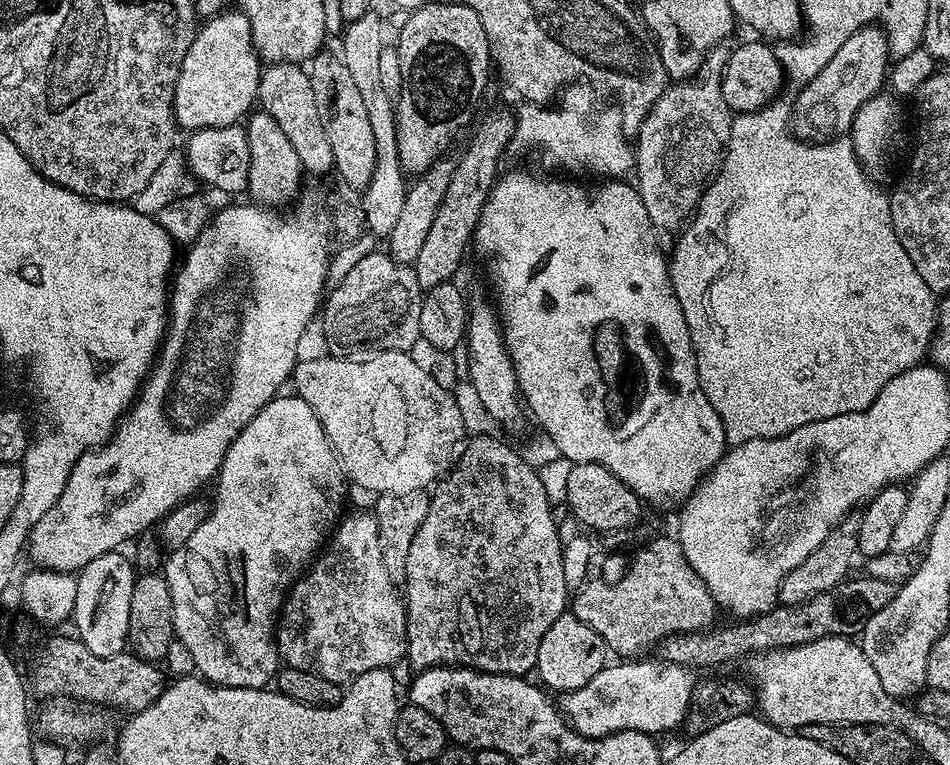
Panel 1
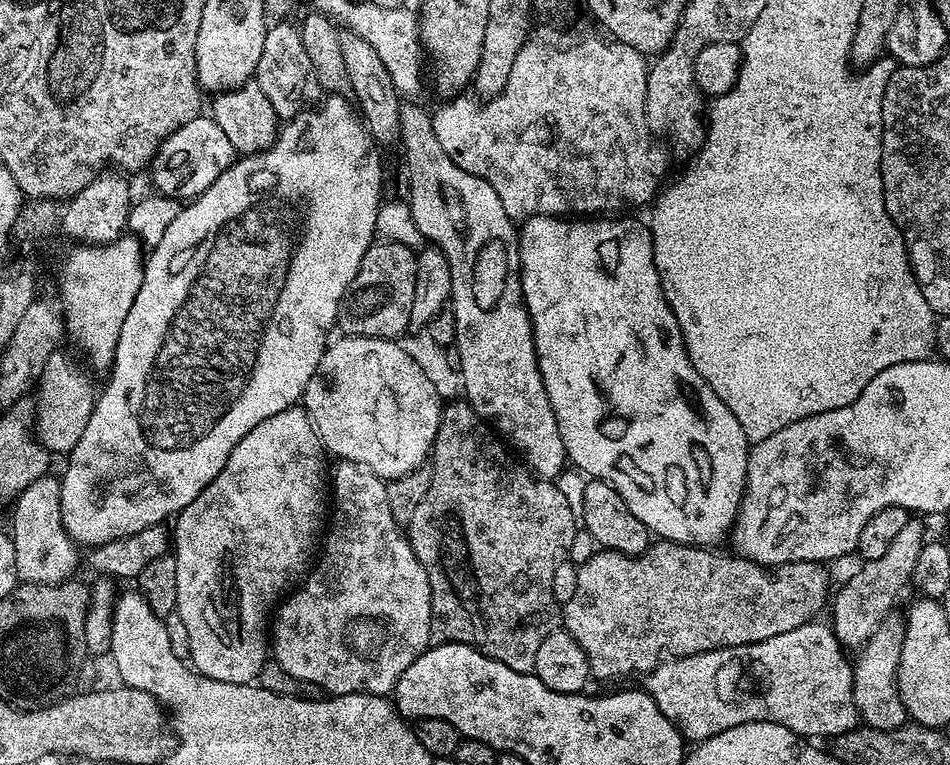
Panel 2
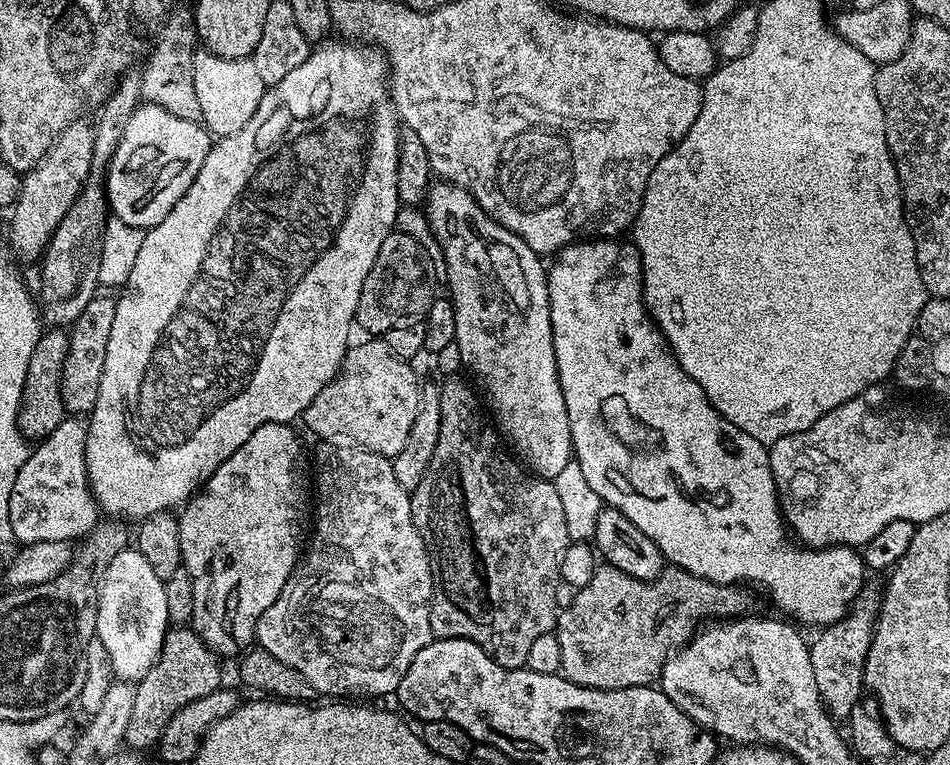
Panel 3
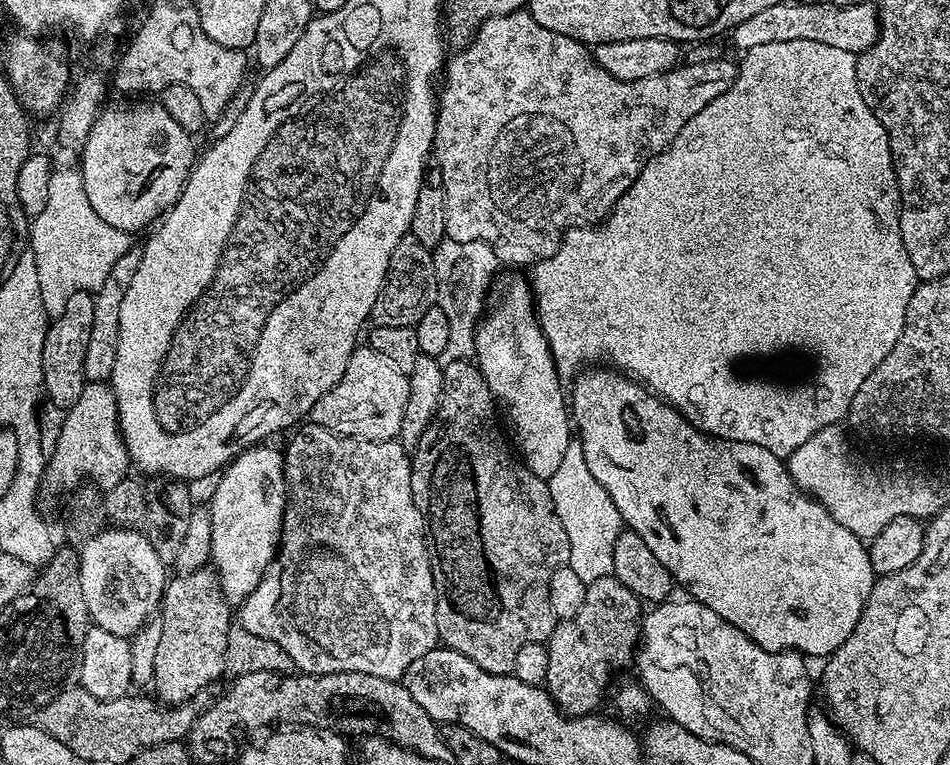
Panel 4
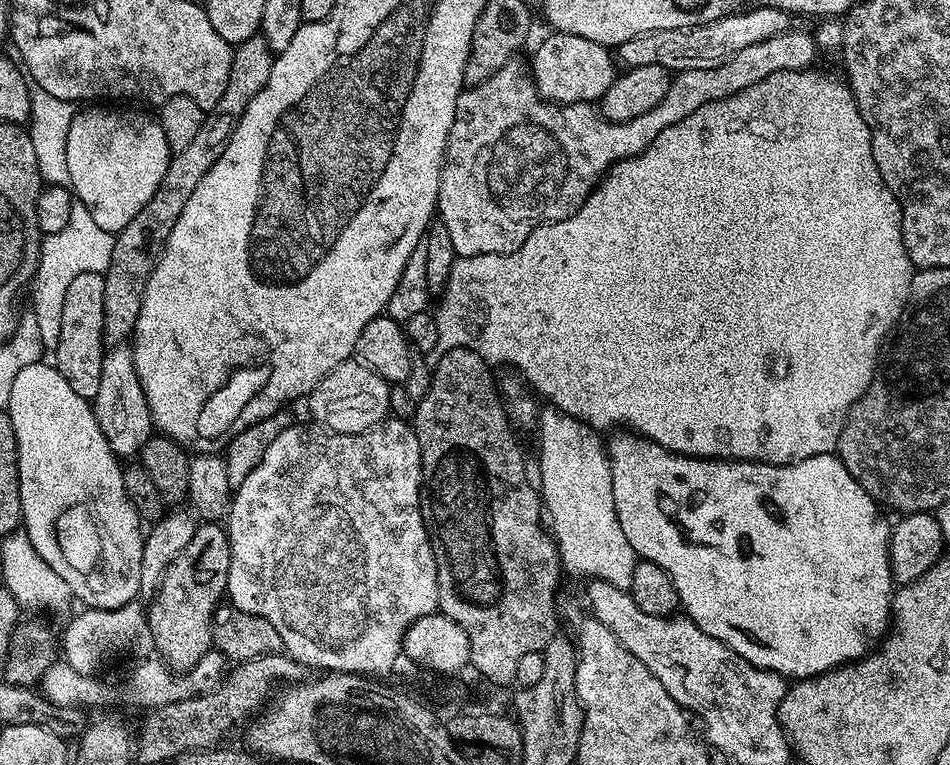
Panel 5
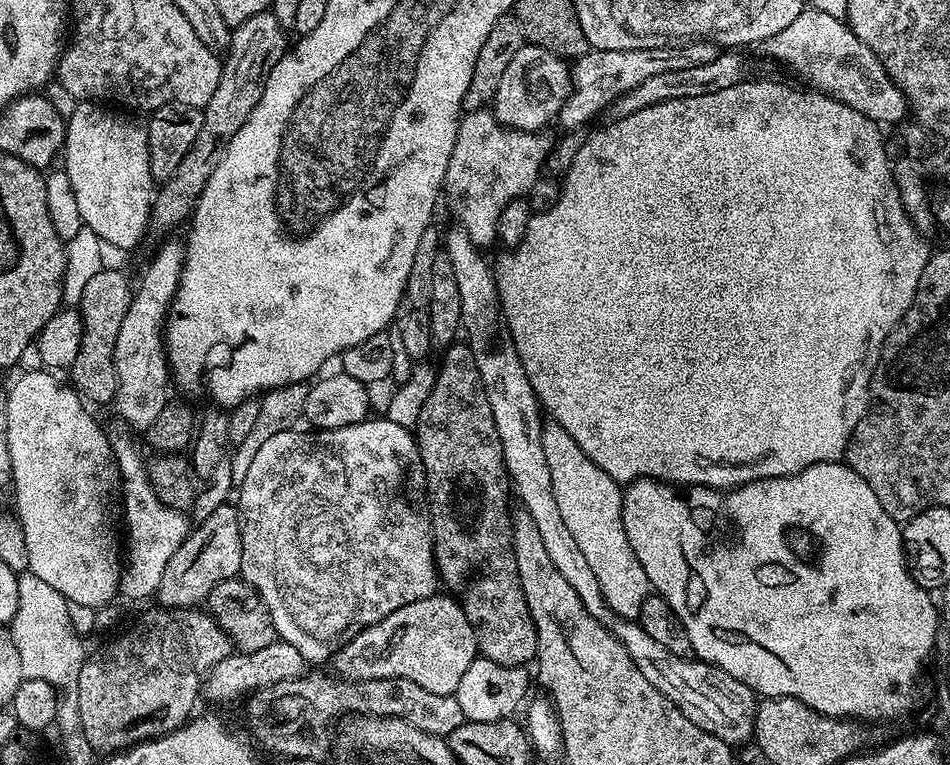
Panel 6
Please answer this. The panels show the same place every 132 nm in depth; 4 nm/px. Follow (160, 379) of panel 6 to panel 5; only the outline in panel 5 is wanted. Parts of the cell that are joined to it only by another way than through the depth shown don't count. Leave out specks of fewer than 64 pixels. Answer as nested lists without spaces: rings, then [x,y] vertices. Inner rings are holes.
[[[127,343],[105,351],[102,362],[102,383],[98,386],[94,407],[98,426],[102,434],[106,434],[114,454],[118,457],[135,457],[153,436],[152,415],[148,409],[146,394],[142,390],[142,382],[138,382],[138,374],[134,370],[131,347]]]

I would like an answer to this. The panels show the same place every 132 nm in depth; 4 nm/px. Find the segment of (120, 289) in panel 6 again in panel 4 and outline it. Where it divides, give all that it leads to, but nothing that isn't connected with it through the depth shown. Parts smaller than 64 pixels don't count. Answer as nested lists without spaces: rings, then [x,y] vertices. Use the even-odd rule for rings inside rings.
[[[79,292],[70,294],[62,306],[62,314],[58,314],[48,325],[46,342],[42,346],[42,378],[44,386],[43,395],[59,410],[67,410],[78,402],[79,396],[85,386],[84,363],[86,362],[86,346],[90,342],[90,326],[94,326],[94,295],[91,292]]]

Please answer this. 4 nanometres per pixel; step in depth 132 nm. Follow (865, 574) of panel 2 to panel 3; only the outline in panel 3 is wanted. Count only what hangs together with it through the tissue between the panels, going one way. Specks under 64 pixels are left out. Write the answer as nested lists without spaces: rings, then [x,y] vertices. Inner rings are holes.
[[[861,591],[844,619],[821,627],[816,641],[811,641],[808,653],[814,666],[814,682],[818,682],[820,703],[833,721],[847,721],[854,706],[862,699],[864,684],[864,663],[876,630],[876,615],[880,613],[880,596],[877,593]]]

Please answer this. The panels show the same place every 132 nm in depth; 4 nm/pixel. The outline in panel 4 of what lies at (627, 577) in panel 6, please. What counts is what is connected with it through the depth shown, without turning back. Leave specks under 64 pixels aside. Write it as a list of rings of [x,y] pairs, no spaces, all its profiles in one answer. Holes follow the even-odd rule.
[[[579,439],[570,440],[558,470],[547,482],[554,510],[566,530],[566,538],[570,538],[567,571],[572,571],[584,586],[598,578],[612,575],[614,542],[618,542],[622,521],[618,506],[614,506],[614,498],[606,494],[606,486],[602,486],[602,482],[598,482],[598,478],[590,474],[590,466],[586,466],[586,454]]]

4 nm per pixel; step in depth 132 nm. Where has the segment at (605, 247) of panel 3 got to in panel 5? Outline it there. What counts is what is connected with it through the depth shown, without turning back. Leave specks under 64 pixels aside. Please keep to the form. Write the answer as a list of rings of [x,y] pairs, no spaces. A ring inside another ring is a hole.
[[[624,430],[616,435],[620,434],[612,441],[607,441],[606,451],[612,467],[614,510],[618,514],[622,534],[626,534],[626,542],[630,542],[640,560],[654,562],[666,573],[670,582],[674,582],[683,615],[694,621],[703,632],[710,634],[710,638],[718,638],[718,642],[734,650],[734,654],[746,658],[752,667],[776,672],[792,682],[809,680],[811,676],[820,676],[842,664],[863,660],[873,651],[877,642],[885,639],[890,628],[894,595],[894,581],[888,561],[890,524],[884,521],[885,513],[881,505],[852,477],[850,470],[846,470],[839,455],[827,452],[799,460],[796,464],[763,464],[757,460],[679,456],[677,452],[666,450],[662,445],[645,440],[643,436],[631,431]]]

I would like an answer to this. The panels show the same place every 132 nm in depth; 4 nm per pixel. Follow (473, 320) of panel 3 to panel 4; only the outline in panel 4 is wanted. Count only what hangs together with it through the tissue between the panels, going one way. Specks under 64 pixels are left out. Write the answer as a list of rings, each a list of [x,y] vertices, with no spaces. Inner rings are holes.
[[[520,276],[506,277],[501,282],[496,297],[493,300],[491,297],[490,307],[476,326],[474,362],[482,370],[482,378],[486,378],[486,386],[490,386],[503,419],[505,416],[509,426],[512,427],[508,436],[517,448],[521,461],[532,473],[543,480],[548,480],[558,470],[559,463],[562,462],[572,439],[570,404],[566,399],[566,388],[556,369],[548,339],[536,316],[536,302],[532,295],[531,283],[525,277],[524,280]]]

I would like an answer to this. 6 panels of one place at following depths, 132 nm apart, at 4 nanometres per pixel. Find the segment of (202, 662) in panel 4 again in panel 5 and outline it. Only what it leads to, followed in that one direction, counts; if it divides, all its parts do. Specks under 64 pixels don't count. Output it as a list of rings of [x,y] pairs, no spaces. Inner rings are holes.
[[[204,522],[186,548],[166,570],[157,594],[147,605],[147,617],[153,646],[165,664],[184,673],[214,648],[213,620],[228,590],[232,547],[227,531],[219,523]]]

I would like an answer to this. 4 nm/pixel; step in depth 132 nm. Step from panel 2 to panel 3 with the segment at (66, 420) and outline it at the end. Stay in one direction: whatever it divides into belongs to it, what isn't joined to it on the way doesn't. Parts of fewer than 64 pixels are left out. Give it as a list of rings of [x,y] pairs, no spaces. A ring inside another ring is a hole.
[[[95,295],[82,314],[78,315],[77,320],[70,325],[68,332],[68,353],[62,366],[62,402],[65,413],[76,418],[91,414],[98,402],[102,370],[106,366],[106,346],[110,346],[110,326],[114,326],[116,309],[115,299],[111,295],[108,296]]]

